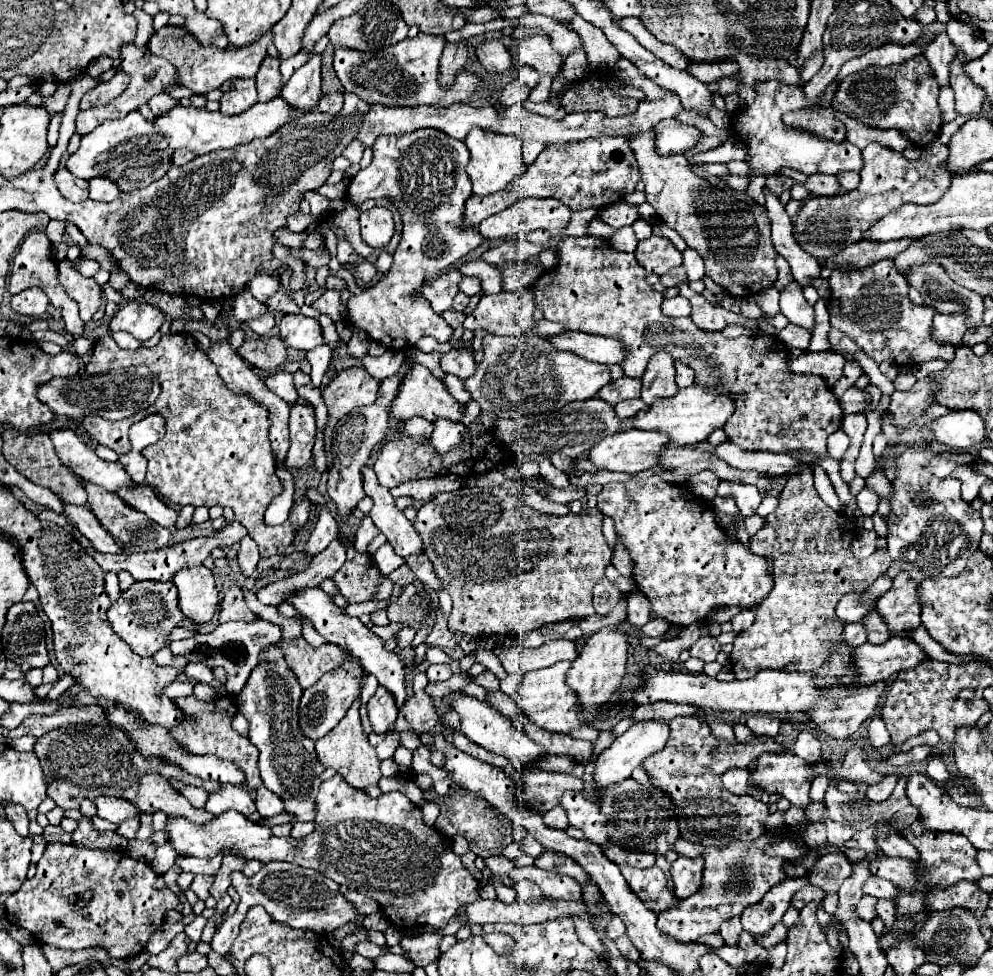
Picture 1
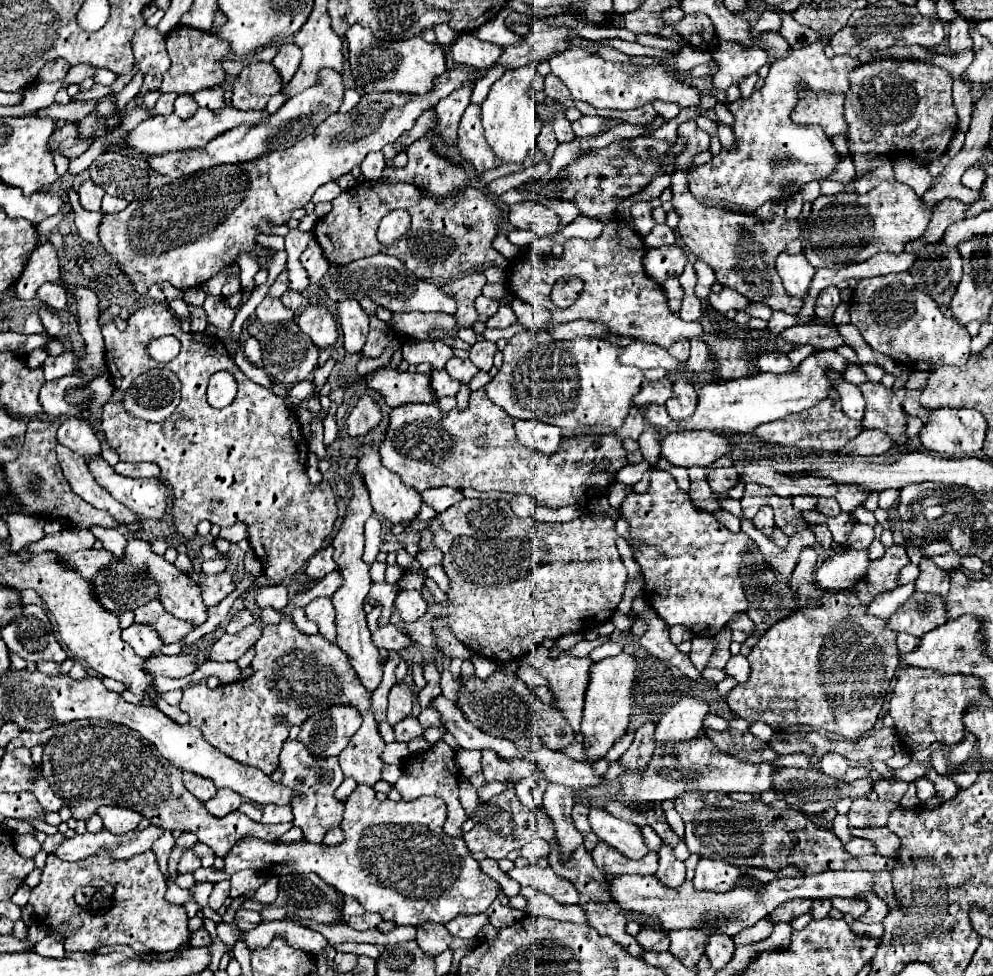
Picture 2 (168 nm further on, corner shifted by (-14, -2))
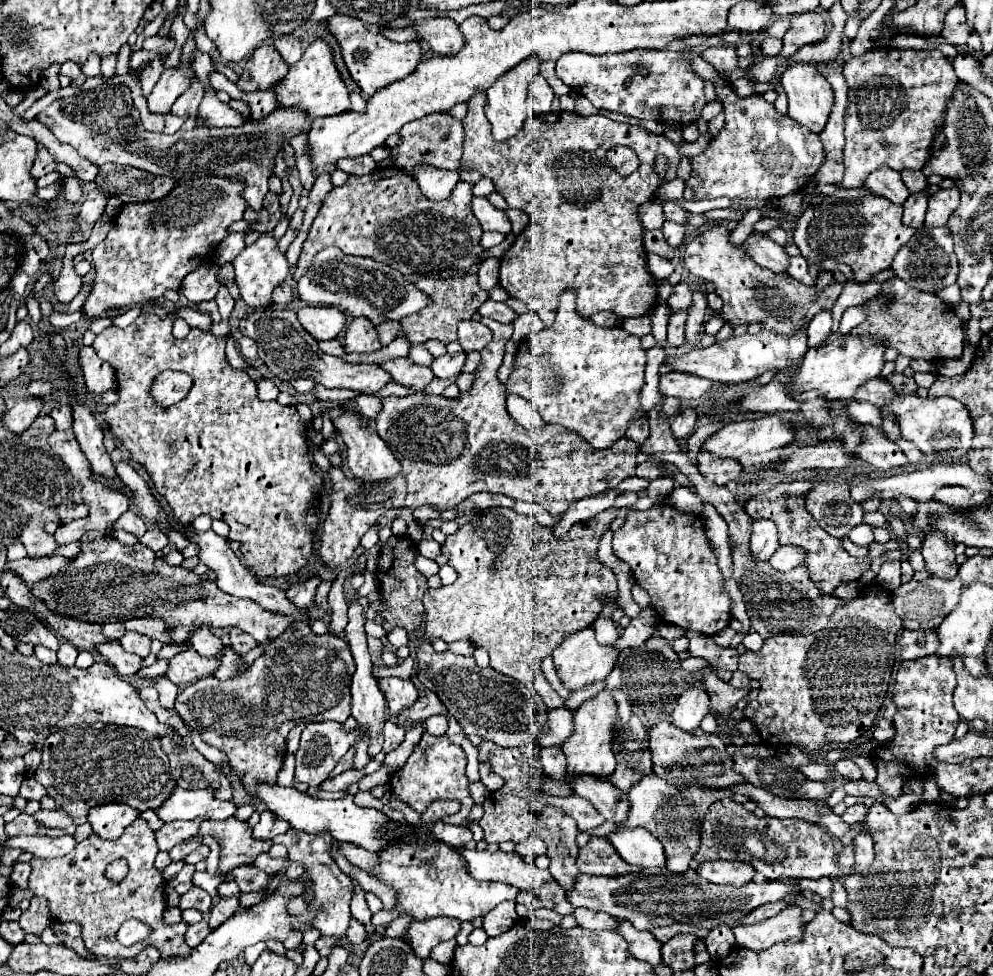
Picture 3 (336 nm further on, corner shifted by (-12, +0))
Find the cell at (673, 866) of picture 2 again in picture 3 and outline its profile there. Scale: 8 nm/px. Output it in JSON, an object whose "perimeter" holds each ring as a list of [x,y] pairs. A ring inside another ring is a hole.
{"perimeter":[[[645,775],[637,785],[629,789],[631,809],[627,821],[635,823],[635,827],[647,829],[653,837],[657,837],[663,843],[667,869],[671,873],[685,873],[701,845],[701,825],[705,821],[709,807],[725,797],[731,797],[729,789],[709,789],[697,785],[673,787],[655,775]]]}

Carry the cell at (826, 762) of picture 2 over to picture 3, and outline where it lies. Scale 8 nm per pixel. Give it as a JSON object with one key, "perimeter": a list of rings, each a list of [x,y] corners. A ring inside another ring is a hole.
{"perimeter":[[[841,759],[835,763],[835,771],[845,777],[845,779],[851,779],[851,781],[857,781],[857,779],[863,779],[863,773],[861,769],[851,761],[851,759]]]}

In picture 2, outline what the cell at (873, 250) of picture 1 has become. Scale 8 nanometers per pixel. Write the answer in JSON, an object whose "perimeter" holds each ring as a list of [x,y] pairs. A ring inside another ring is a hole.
{"perimeter":[[[943,199],[941,205],[933,209],[931,223],[929,223],[927,231],[923,233],[923,237],[919,237],[915,241],[909,241],[905,245],[905,251],[915,251],[915,249],[921,249],[925,245],[933,245],[935,241],[939,241],[943,237],[945,229],[951,223],[963,219],[963,215],[965,215],[965,205],[961,201],[957,201],[957,199]]]}

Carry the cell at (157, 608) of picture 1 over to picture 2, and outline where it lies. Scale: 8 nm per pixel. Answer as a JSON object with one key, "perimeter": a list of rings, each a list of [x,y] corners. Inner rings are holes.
{"perimeter":[[[131,625],[123,629],[123,639],[133,647],[139,657],[151,657],[165,643],[153,625]]]}

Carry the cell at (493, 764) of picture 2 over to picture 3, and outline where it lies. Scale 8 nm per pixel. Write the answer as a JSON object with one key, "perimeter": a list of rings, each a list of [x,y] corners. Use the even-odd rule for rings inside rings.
{"perimeter":[[[481,763],[481,765],[479,765],[479,773],[481,773],[481,783],[483,783],[483,787],[485,787],[489,793],[499,791],[499,789],[503,787],[503,779],[501,779],[497,773],[493,773],[489,765]]]}

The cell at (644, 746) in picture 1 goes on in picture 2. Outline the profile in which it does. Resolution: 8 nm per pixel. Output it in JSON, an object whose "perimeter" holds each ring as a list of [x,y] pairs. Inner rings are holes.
{"perimeter":[[[685,697],[677,701],[657,723],[655,747],[677,745],[677,741],[691,741],[699,735],[703,719],[709,713],[709,705],[703,699]]]}

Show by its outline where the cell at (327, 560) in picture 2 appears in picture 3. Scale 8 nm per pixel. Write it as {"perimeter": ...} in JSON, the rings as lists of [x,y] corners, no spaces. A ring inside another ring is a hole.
{"perimeter":[[[311,577],[305,583],[293,585],[291,589],[287,589],[287,599],[297,607],[297,609],[311,609],[313,607],[313,597],[317,591],[317,585],[321,583],[319,577]]]}

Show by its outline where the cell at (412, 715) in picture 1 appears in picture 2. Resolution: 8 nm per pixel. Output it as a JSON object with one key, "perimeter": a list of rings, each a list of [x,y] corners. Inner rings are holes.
{"perimeter":[[[407,717],[403,721],[399,721],[395,727],[395,741],[403,741],[403,743],[409,743],[413,739],[417,739],[421,733],[423,733],[423,727],[419,723],[417,717]]]}

